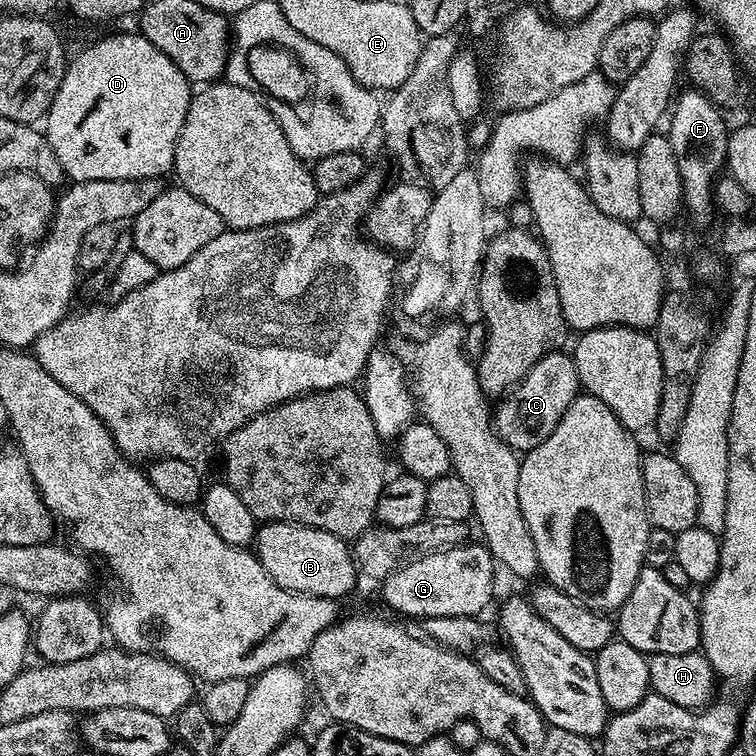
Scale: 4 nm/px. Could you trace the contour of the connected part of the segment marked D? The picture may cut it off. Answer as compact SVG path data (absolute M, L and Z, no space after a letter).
M135 31L132 32L120 32L117 36L104 36L101 40L94 41L89 48L82 49L73 60L71 57L67 61L64 77L58 86L58 94L54 94L54 102L46 117L46 125L48 124L46 135L54 154L58 154L58 162L62 162L62 170L69 181L164 178L167 177L167 172L169 175L173 171L172 163L178 134L182 134L182 122L186 122L186 110L190 110L194 88L186 78L186 74L182 74L182 70L178 70L178 66L174 66L174 62L170 62L170 58L166 58L166 54L162 54L162 50L158 50L158 46L154 46L154 42L150 42Z

